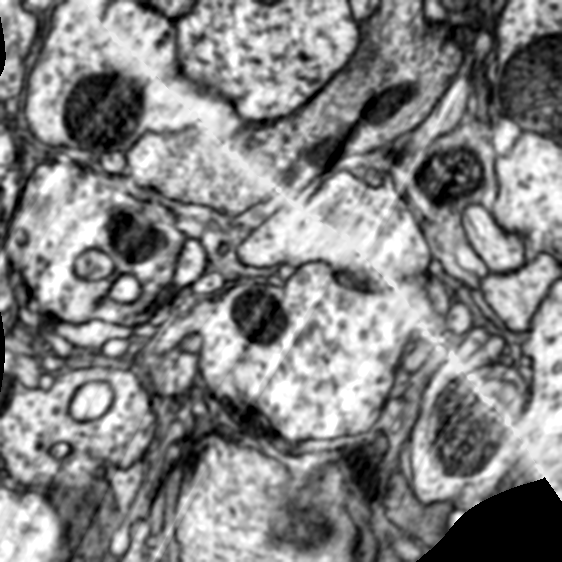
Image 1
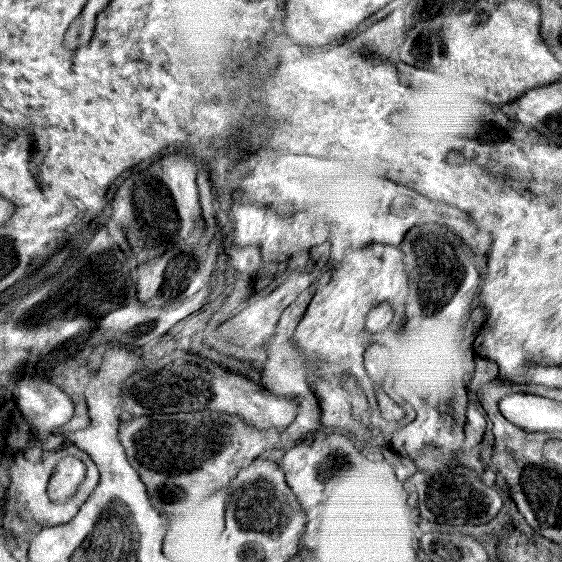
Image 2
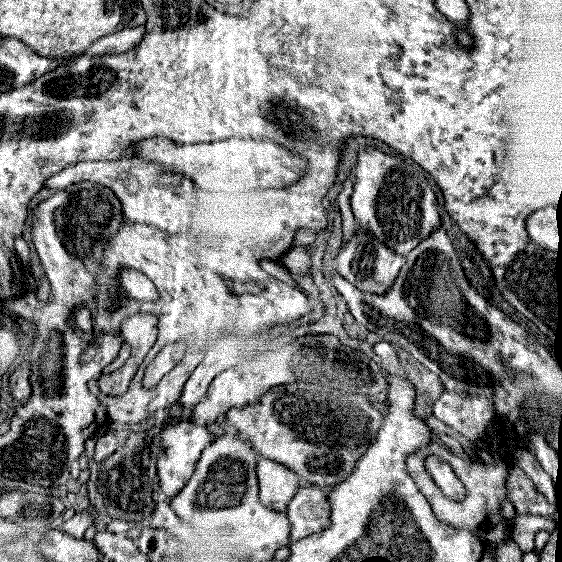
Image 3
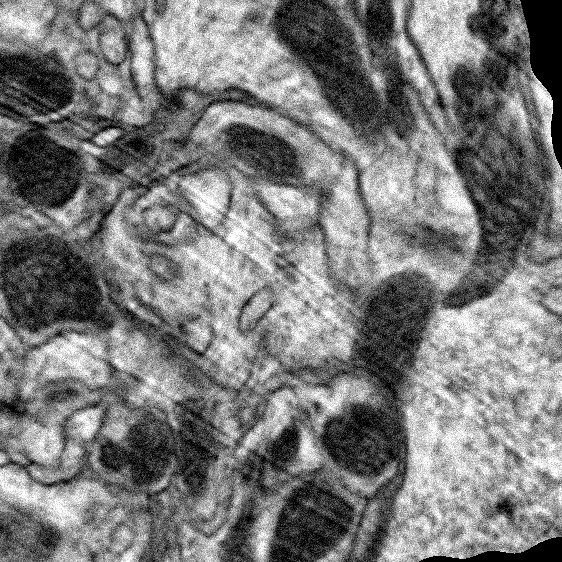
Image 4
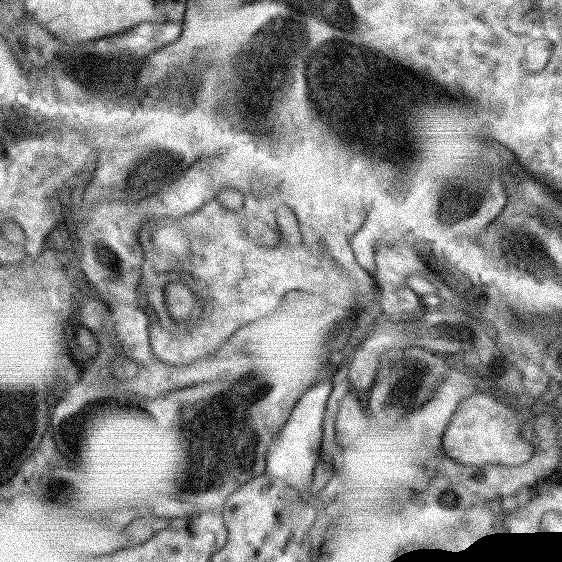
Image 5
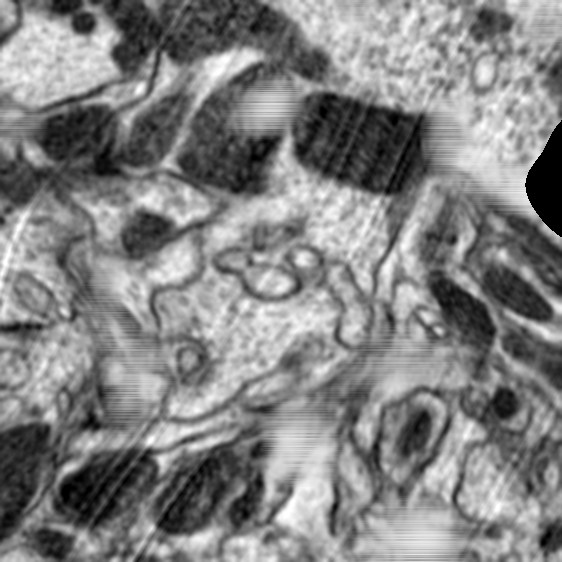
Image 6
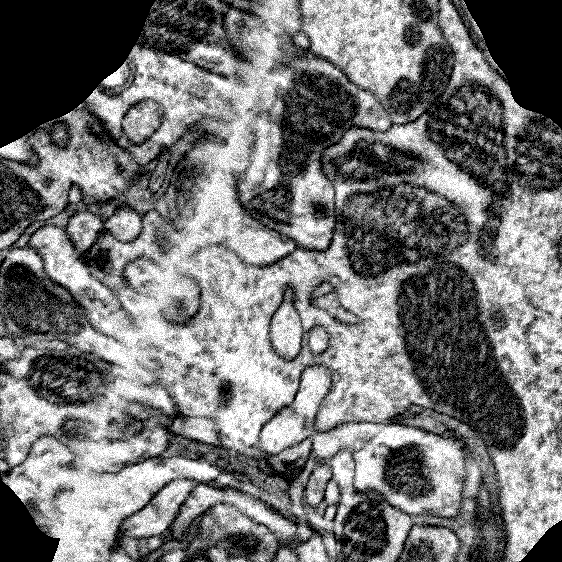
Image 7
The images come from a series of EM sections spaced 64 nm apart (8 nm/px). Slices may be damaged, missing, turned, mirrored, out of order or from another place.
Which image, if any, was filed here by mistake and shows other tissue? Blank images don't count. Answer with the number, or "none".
1

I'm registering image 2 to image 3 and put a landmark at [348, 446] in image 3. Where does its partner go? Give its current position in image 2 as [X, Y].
[152, 471]

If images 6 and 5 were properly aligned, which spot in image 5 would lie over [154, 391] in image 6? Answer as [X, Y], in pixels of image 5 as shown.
[137, 330]

